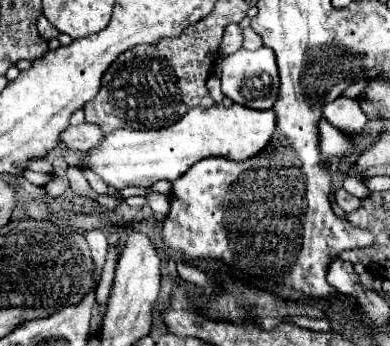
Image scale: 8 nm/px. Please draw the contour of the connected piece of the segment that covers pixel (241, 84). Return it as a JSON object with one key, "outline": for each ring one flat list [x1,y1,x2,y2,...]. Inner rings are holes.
{"outline":[[241,48,235,54,223,56,221,68,223,68,221,90,227,98,255,110,269,110,273,106,279,92,279,76,277,76,275,54,269,48,259,48,255,52]]}

